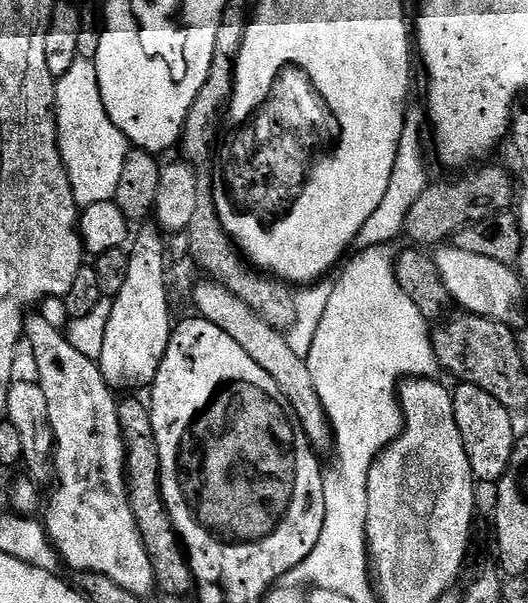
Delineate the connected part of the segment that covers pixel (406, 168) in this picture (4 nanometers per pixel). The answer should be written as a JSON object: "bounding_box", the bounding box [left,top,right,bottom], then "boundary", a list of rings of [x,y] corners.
{"bounding_box":[356,106,428,249],"boundary":[[[414,106],[407,107],[406,125],[400,138],[396,166],[392,172],[392,182],[388,184],[388,194],[384,196],[384,202],[380,204],[376,214],[372,214],[372,218],[368,218],[368,222],[360,230],[356,241],[359,249],[390,244],[397,238],[398,232],[399,236],[405,233],[408,210],[412,210],[416,198],[420,198],[420,194],[424,194],[428,183],[428,177],[426,177],[426,152],[422,149],[422,120],[424,124],[423,109],[421,112],[420,109],[414,108]]]}

